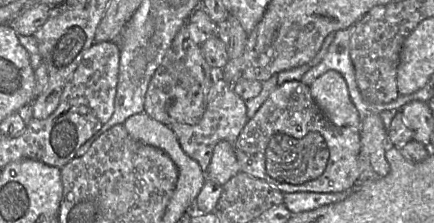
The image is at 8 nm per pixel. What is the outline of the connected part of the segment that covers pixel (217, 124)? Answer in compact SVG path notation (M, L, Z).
M211 69L212 87L204 114L196 124L174 123L168 125L176 135L183 151L194 159L206 172L210 165L215 145L220 141L235 143L242 129L248 122L246 102L233 89L233 86L219 78L220 69Z

